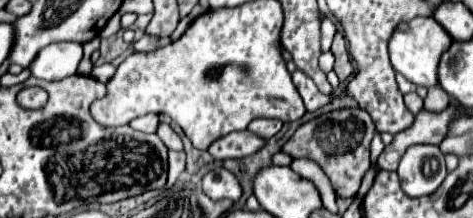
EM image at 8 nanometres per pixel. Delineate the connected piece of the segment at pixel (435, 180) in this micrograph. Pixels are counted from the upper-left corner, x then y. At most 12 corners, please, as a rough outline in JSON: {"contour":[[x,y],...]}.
{"contour":[[413,145],[397,175],[409,197],[431,195],[447,175],[437,145]]}

